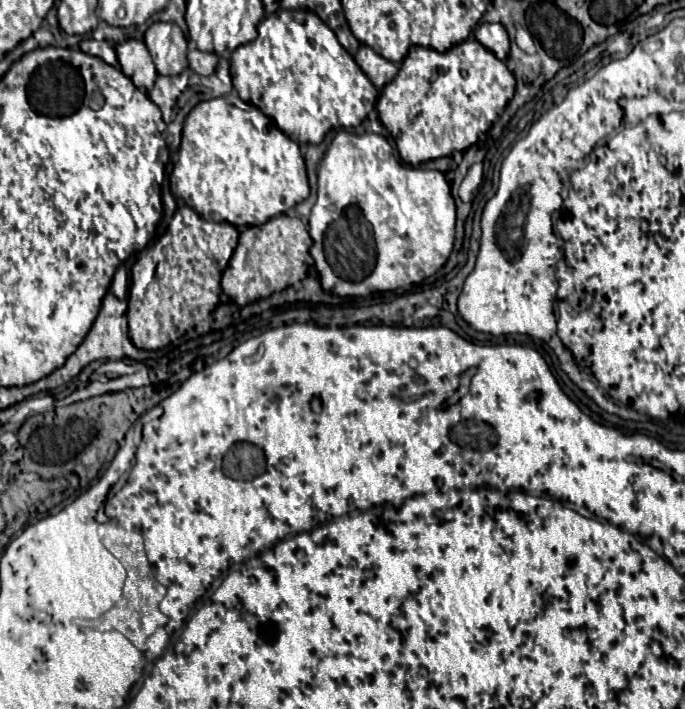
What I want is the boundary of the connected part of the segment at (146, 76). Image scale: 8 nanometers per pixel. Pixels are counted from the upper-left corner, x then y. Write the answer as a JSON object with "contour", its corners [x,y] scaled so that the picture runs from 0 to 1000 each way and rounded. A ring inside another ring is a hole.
{"contour":[[[182,56],[180,62],[168,65],[171,85],[177,93],[177,102],[194,113],[194,118],[206,127],[220,127],[229,110],[226,90],[220,85],[220,76],[215,73],[215,65],[209,56]]]}

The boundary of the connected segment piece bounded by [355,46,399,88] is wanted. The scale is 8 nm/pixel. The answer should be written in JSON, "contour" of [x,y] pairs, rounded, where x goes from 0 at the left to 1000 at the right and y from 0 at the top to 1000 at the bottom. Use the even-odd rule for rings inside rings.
{"contour":[[[527,65],[518,76],[518,87],[524,90],[524,96],[539,107],[539,113],[550,121],[559,124],[565,116],[571,116],[577,110],[577,104],[582,102],[580,90],[562,85],[559,79],[553,79],[550,73],[545,73],[536,65]]]}

